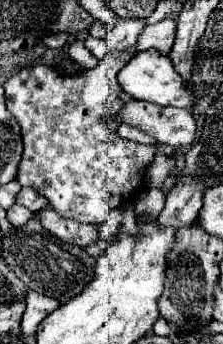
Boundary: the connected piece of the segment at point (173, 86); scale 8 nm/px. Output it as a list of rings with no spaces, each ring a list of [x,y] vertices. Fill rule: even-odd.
[[[155,49],[135,53],[135,57],[119,71],[119,85],[131,97],[161,105],[161,107],[193,109],[197,105],[195,89],[189,85],[189,81],[183,81],[183,77],[173,69],[171,59],[167,55],[157,53]]]

